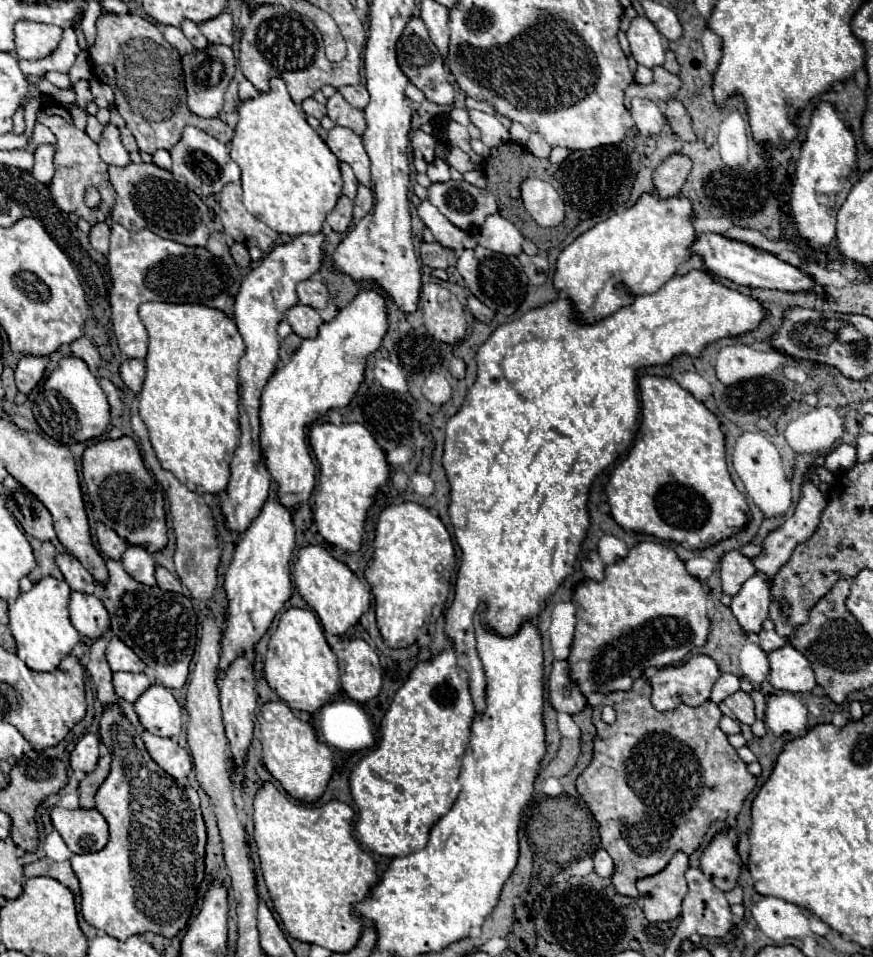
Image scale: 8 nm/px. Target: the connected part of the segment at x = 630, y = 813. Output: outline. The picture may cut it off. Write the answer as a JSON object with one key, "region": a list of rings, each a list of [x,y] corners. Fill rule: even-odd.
{"region":[[[638,679],[630,691],[610,693],[598,707],[594,707],[594,725],[598,729],[594,759],[576,781],[578,793],[600,825],[598,833],[602,847],[614,859],[616,871],[612,875],[612,885],[626,897],[638,897],[636,879],[660,873],[676,851],[688,855],[694,853],[714,821],[726,821],[732,825],[746,795],[756,787],[756,777],[748,773],[746,763],[736,755],[726,733],[718,727],[722,713],[714,701],[706,701],[700,707],[680,705],[676,711],[660,713],[652,707],[650,693],[650,685],[644,679]],[[604,705],[610,705],[616,711],[616,721],[612,725],[602,721],[600,709]]]}

